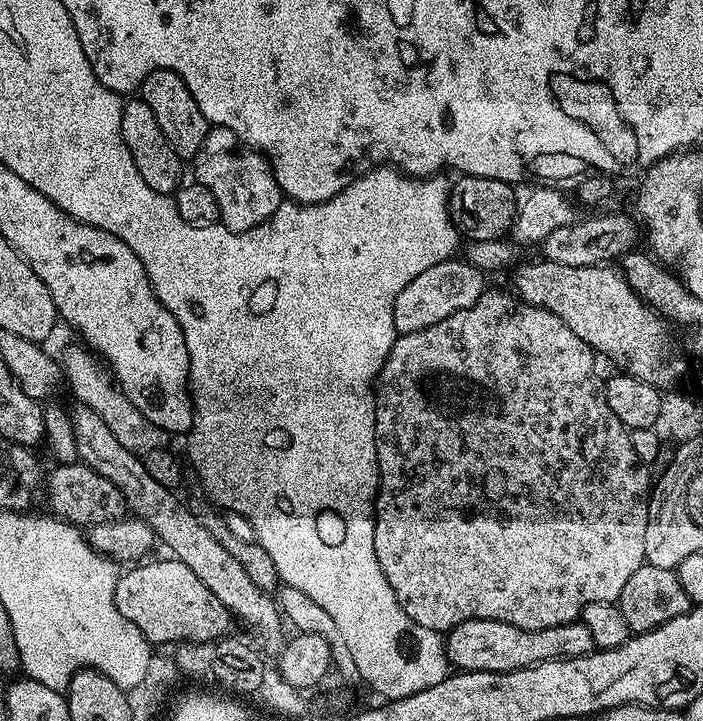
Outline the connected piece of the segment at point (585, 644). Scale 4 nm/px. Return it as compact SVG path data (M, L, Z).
M463 620L446 633L449 665L461 672L513 672L547 660L586 656L593 648L590 630L582 622L559 624L546 630L522 630L497 620Z

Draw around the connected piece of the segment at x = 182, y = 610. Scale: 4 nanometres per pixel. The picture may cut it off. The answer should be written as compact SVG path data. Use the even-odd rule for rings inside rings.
M174 558L167 559L137 563L119 577L116 605L122 618L134 622L145 638L156 646L168 641L215 642L221 639L234 624L232 613L202 586L202 582L198 582L190 566Z

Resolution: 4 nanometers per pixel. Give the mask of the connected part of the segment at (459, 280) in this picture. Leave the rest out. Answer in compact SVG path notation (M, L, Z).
M463 258L443 260L430 270L422 270L414 282L407 284L402 294L396 296L394 302L394 326L397 333L417 332L426 330L426 326L434 326L446 318L450 318L458 310L466 310L478 302L486 291L485 273L475 268Z

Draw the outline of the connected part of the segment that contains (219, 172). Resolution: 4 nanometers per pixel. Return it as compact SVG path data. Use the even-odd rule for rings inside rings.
M255 150L244 152L216 152L213 156L204 154L195 161L195 183L206 186L214 194L220 211L219 223L232 232L254 230L269 220L282 203L282 193L267 160Z

